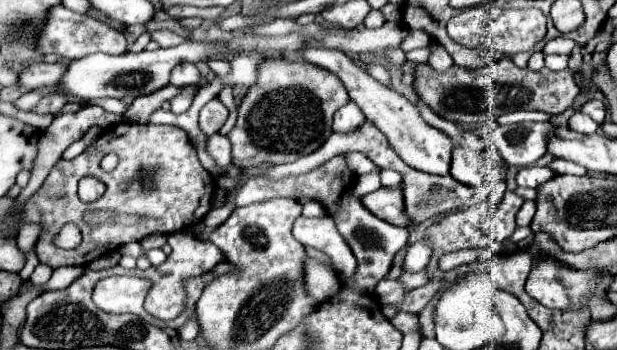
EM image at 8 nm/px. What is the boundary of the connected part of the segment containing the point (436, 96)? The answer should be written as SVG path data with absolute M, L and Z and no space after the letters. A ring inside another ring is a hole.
M493 61L481 69L465 69L453 65L447 71L435 71L431 65L415 65L413 89L419 99L429 105L439 117L455 121L455 123L479 123L481 115L501 115L505 111L545 111L549 115L559 115L573 105L579 87L575 85L575 69L563 71L531 71L519 69L513 61ZM419 73L419 75L415 75ZM529 85L529 87L527 87ZM453 95L463 97L463 103L457 105Z

